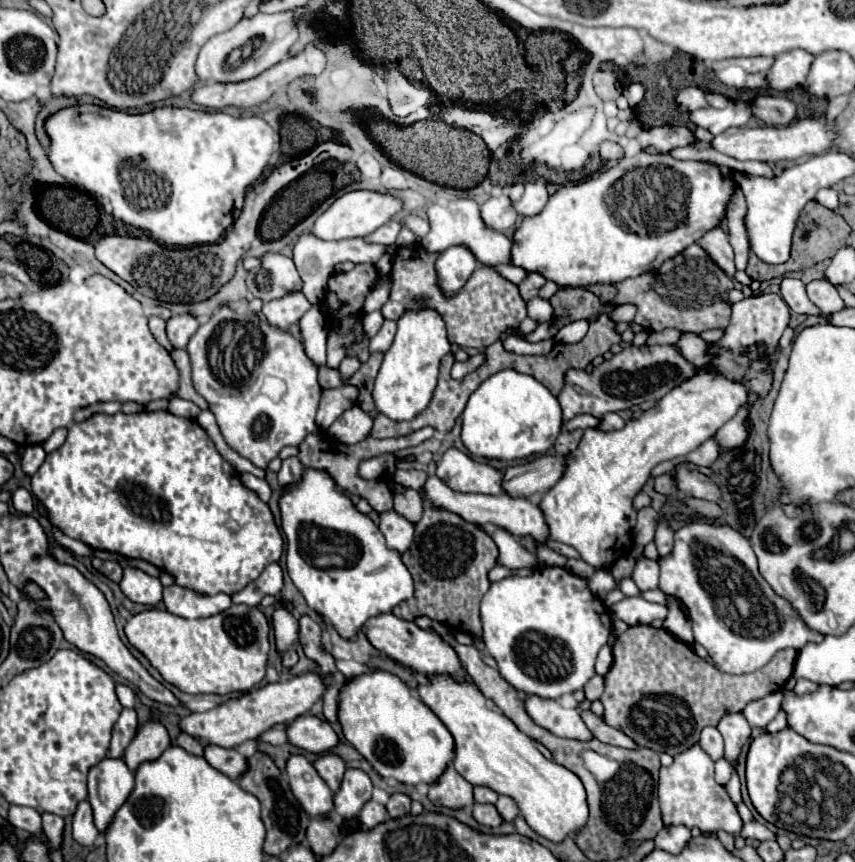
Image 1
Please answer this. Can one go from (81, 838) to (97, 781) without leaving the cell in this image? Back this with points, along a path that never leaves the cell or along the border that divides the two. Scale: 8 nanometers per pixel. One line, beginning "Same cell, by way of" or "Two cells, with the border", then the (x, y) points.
Two cells, with the border (87, 801), (90, 803), (90, 806), (92, 807), (94, 824), (96, 825), (96, 828), (98, 828), (98, 830), (101, 832), (101, 836)

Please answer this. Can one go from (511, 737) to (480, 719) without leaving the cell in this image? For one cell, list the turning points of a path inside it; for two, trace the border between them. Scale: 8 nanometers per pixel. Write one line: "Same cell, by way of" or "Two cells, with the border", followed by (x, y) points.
Same cell, by way of (497, 722)

